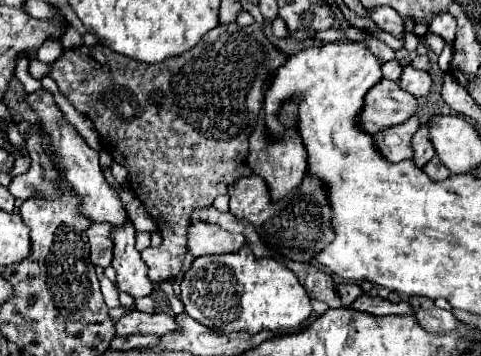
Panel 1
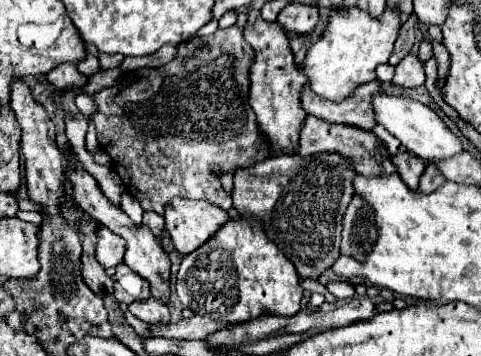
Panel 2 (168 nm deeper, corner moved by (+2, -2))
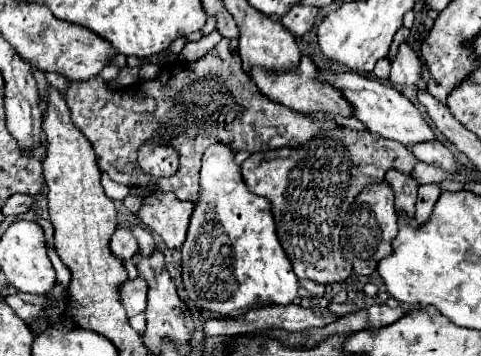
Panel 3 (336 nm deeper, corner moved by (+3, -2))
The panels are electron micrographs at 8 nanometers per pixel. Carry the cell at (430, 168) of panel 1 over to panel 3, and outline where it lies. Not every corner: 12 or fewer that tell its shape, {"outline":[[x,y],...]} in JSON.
{"outline":[[420,185],[416,221],[424,225],[440,197],[440,187]]}

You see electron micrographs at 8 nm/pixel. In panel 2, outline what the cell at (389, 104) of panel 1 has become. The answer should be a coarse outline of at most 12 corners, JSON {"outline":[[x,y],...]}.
{"outline":[[375,79],[359,85],[343,103],[319,99],[307,85],[303,109],[329,123],[373,129]]}

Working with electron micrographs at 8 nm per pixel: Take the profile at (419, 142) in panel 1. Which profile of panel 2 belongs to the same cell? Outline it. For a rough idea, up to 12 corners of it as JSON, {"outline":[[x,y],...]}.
{"outline":[[411,151],[393,157],[403,183],[417,189],[425,161]]}

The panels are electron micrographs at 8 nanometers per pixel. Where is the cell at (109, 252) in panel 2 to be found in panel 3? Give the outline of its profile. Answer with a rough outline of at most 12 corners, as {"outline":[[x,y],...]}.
{"outline":[[116,229],[110,249],[118,259],[132,259],[138,241],[130,229]]}

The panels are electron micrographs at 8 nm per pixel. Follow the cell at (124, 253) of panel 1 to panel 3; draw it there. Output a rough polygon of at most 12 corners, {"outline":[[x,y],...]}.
{"outline":[[142,277],[120,287],[128,317],[146,309],[148,287]]}

